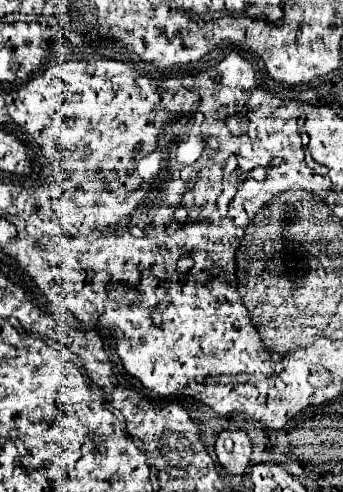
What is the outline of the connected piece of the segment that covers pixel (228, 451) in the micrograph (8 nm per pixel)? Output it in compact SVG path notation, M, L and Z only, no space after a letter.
M221 431L215 441L219 463L233 475L243 475L251 461L251 441L245 431Z

